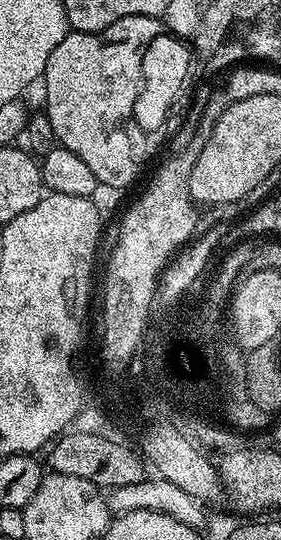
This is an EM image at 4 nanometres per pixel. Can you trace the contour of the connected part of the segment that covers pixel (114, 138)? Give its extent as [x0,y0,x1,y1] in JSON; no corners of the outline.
[41,16,164,189]

